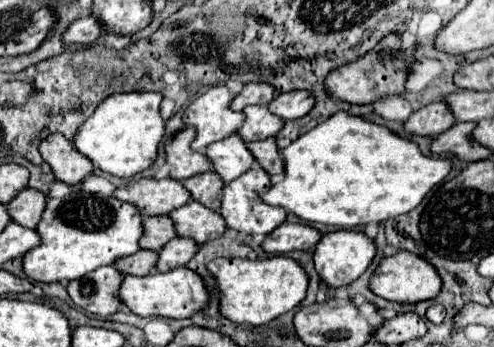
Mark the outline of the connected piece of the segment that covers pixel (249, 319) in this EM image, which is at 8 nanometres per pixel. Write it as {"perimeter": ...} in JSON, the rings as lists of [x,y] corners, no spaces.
{"perimeter":[[[268,257],[268,259],[214,259],[206,269],[216,277],[220,291],[220,315],[236,325],[266,325],[278,315],[294,309],[308,289],[308,277],[302,267],[288,257]]]}

